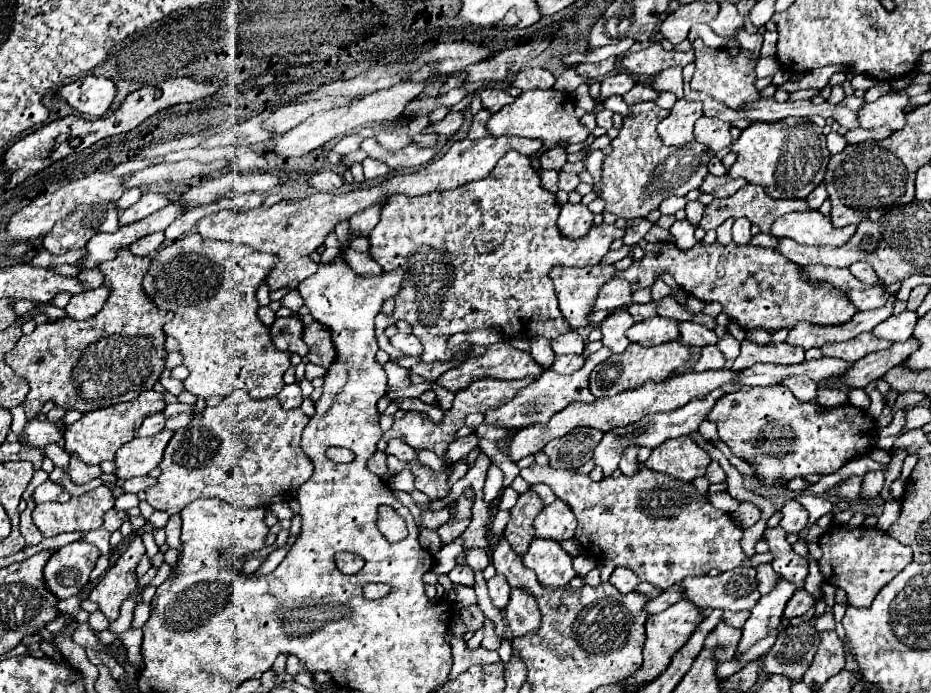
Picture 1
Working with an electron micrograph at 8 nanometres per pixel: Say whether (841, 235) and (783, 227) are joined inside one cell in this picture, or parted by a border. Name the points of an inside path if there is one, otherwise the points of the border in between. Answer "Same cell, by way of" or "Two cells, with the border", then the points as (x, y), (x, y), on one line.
Same cell, by way of (822, 235), (790, 222)

